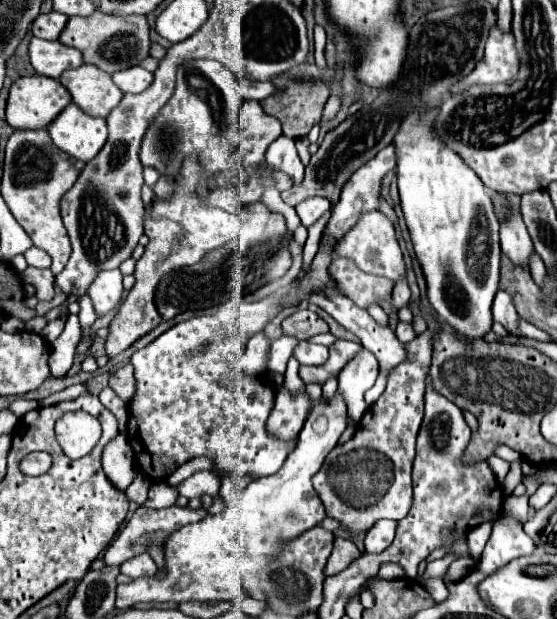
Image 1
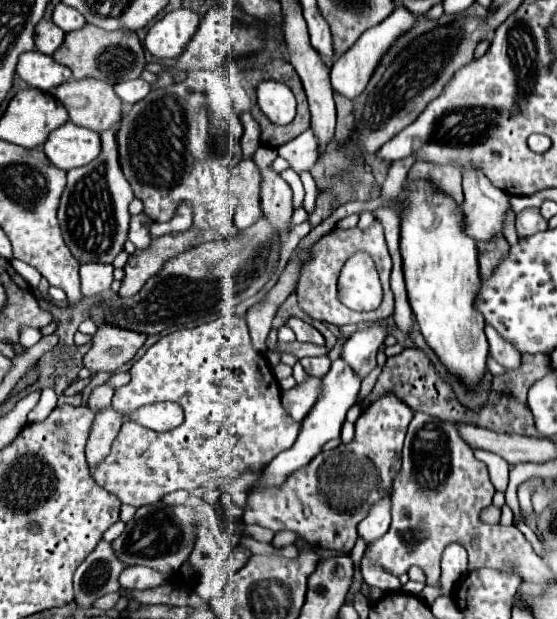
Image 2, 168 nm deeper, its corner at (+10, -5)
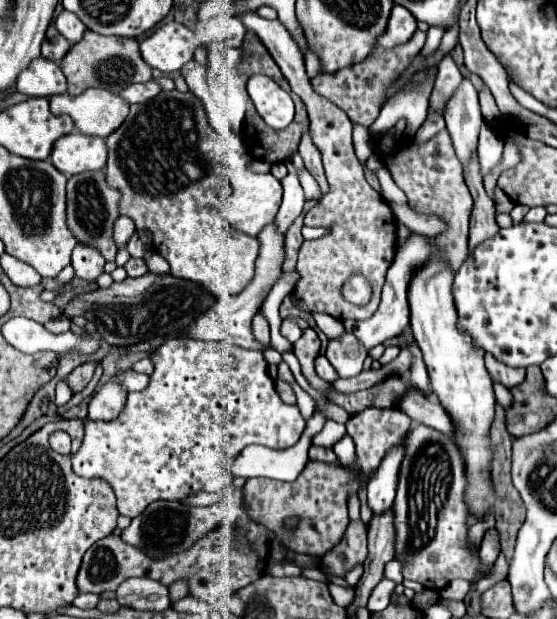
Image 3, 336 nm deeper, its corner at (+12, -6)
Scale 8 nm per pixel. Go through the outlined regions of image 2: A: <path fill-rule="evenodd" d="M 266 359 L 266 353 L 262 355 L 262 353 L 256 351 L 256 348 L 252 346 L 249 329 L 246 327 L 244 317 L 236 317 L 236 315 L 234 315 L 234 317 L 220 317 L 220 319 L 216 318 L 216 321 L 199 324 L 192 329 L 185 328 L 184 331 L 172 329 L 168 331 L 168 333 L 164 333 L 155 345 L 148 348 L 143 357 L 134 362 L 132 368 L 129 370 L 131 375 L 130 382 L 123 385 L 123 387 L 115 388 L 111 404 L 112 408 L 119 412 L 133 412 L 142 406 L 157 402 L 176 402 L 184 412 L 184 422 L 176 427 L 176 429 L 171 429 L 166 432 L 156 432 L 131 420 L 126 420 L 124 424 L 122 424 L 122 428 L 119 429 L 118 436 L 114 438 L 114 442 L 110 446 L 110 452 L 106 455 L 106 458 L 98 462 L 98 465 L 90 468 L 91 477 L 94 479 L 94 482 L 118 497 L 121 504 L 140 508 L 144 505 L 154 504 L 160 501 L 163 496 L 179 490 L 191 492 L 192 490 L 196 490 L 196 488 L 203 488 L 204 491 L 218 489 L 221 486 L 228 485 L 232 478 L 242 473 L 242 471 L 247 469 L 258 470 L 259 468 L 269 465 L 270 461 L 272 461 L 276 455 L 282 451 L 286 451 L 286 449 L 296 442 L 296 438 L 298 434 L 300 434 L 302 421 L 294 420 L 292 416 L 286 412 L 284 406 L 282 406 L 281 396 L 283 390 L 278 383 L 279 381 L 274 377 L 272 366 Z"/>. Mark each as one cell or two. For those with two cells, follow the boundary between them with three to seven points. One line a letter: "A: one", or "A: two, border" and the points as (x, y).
A: one

